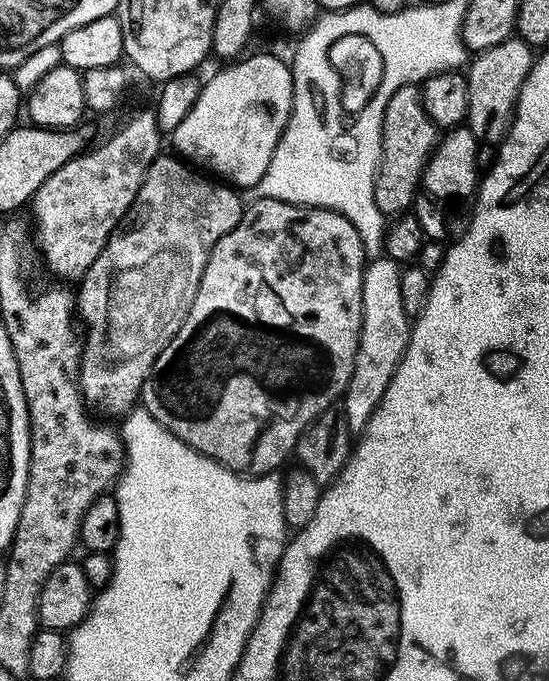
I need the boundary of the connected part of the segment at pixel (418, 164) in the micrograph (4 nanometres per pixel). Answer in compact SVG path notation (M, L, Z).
M403 84L392 95L390 102L386 102L382 118L380 166L376 169L374 198L378 210L382 210L385 217L395 218L413 207L420 192L420 179L424 177L428 157L432 155L437 143L438 129L422 106L420 88L414 84Z

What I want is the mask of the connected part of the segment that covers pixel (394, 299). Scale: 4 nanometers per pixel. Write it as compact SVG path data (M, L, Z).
M372 258L367 261L362 282L362 326L360 327L360 348L356 351L354 370L350 374L348 388L342 397L342 415L353 434L363 432L370 414L382 402L386 386L394 378L400 359L408 349L410 317L402 306L400 274L402 268L394 260Z

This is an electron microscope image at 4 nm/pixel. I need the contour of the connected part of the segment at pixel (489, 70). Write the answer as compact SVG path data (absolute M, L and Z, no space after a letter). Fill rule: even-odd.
M519 38L507 40L498 46L490 46L490 50L475 53L471 57L466 68L470 94L466 126L476 135L477 141L496 146L504 139L508 127L512 125L516 99L530 74L533 59L532 45Z

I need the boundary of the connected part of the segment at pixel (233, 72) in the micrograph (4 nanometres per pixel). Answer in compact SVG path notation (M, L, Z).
M260 52L257 56L248 54L224 66L224 69L217 76L203 81L190 114L186 114L186 118L182 118L180 125L170 133L170 140L177 148L175 151L185 161L191 162L201 169L209 168L209 170L204 169L209 173L217 172L217 174L212 174L237 189L245 190L244 188L248 188L248 190L252 190L266 174L266 170L270 166L270 158L278 146L281 134L284 133L284 127L288 125L288 115L291 112L291 67L285 61L283 64L278 57L271 56L268 52Z

